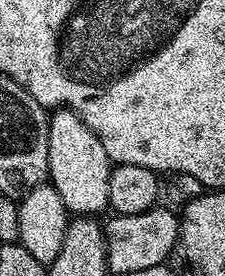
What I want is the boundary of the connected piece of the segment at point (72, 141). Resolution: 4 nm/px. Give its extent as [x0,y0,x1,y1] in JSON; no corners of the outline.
[49,108,113,216]

